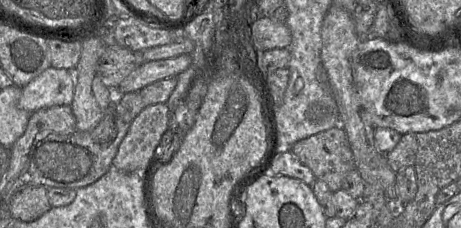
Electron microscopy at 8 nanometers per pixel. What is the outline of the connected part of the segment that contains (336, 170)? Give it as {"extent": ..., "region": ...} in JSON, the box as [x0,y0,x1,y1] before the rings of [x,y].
{"extent":[290,116,356,192],"region":[[[339,116],[339,126],[335,126],[334,128],[319,132],[315,135],[297,141],[291,147],[290,151],[299,159],[301,163],[306,165],[312,171],[316,180],[323,181],[332,192],[340,190],[345,176],[350,171],[356,169],[355,159],[347,135],[344,129],[340,126],[340,116]]]}

